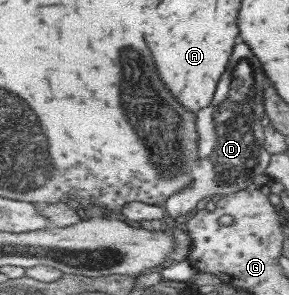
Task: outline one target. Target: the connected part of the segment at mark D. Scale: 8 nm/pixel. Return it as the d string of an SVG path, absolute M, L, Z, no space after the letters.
M246 43L236 45L236 53L232 55L232 61L228 65L228 73L224 73L220 85L216 88L216 93L212 104L198 110L198 132L200 132L200 167L191 175L191 182L186 185L184 191L172 195L167 199L164 207L167 213L175 220L180 217L188 217L192 211L196 211L198 203L204 197L213 197L216 193L236 193L246 188L254 182L258 176L266 173L266 168L271 163L271 153L266 149L265 126L262 125L264 115L267 115L264 105L264 69L258 59L254 59L254 53L248 49Z

